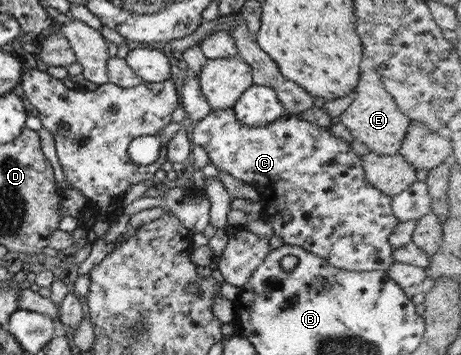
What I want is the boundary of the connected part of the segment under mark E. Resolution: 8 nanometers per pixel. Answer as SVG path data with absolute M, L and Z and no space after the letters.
M367 69L359 74L359 83L354 90L354 100L341 113L340 122L346 126L353 139L368 147L368 152L392 156L399 153L401 142L412 122L380 86L379 74L374 69Z

